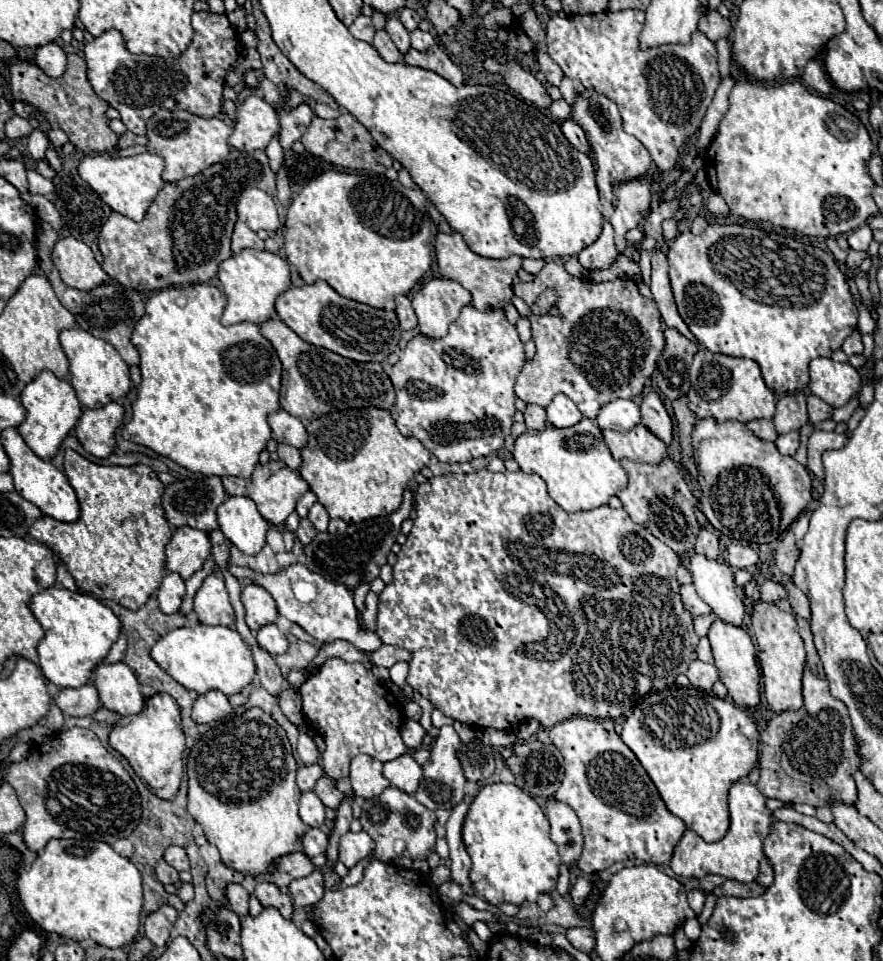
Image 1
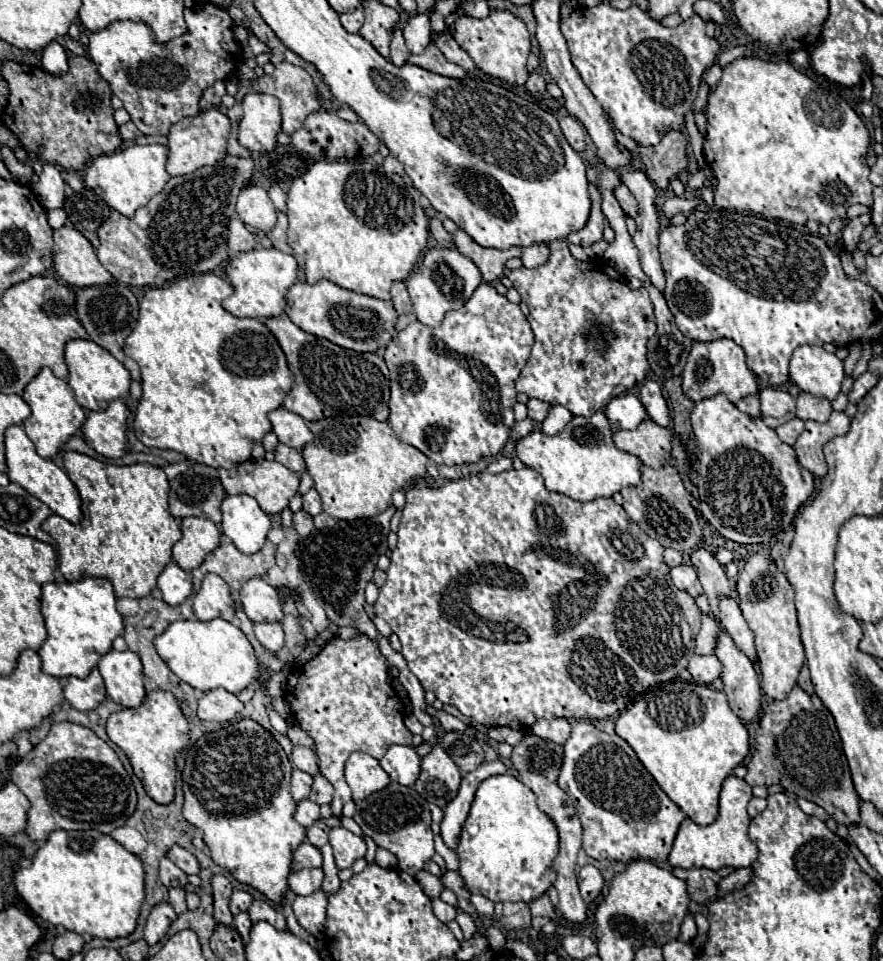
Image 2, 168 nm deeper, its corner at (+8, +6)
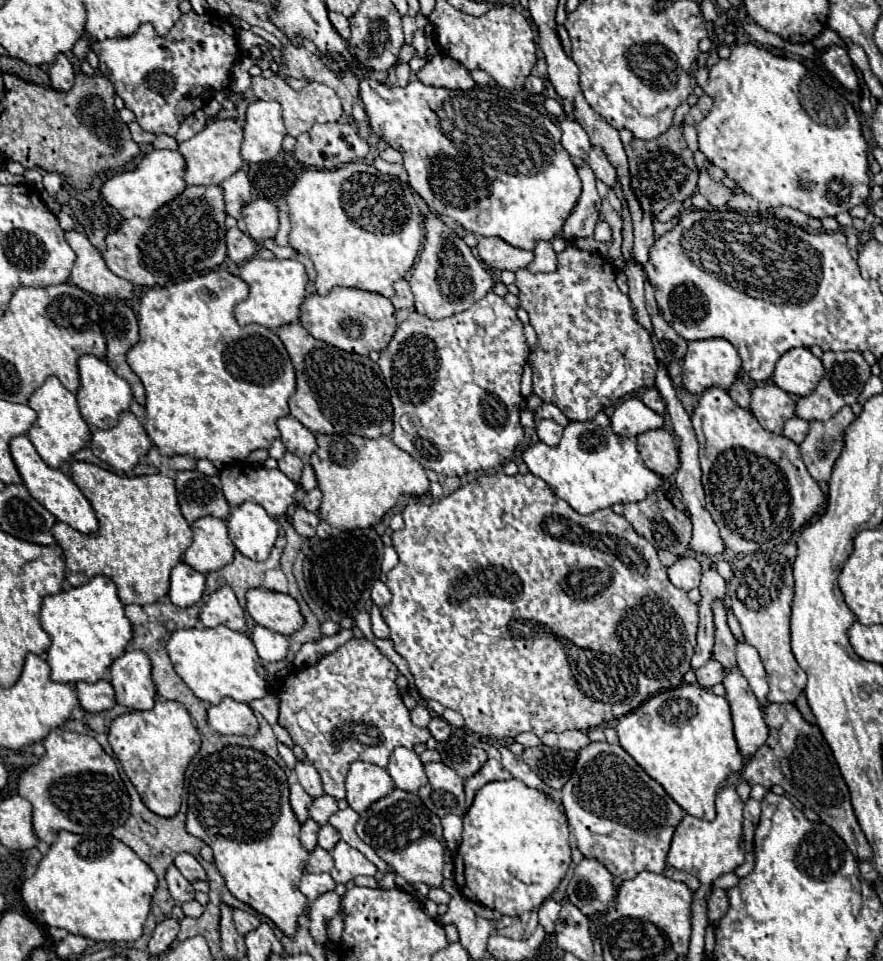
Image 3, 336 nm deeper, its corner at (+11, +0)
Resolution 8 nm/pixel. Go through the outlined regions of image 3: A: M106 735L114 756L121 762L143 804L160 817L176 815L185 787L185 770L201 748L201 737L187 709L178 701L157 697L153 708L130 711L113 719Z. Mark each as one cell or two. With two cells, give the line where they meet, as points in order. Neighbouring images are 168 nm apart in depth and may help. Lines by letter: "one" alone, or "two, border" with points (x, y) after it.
A: one

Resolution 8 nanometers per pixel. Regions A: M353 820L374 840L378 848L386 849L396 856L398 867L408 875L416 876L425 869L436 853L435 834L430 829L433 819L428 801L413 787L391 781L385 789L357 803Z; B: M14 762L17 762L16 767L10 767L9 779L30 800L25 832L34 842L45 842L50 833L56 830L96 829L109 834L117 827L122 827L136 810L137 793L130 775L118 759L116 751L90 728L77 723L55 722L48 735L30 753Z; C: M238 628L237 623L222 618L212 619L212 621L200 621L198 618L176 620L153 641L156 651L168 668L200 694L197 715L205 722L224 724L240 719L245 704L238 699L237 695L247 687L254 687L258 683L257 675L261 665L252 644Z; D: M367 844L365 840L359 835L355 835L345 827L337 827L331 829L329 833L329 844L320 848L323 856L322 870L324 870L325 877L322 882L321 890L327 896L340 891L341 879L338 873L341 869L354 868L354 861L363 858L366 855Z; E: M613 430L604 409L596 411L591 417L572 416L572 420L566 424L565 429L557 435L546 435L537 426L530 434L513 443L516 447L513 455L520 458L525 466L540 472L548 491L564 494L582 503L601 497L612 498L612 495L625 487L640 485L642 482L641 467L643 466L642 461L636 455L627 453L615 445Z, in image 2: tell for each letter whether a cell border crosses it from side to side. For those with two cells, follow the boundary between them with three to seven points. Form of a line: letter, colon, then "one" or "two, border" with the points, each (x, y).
A: one
B: one
C: two, border (199, 693), (212, 688), (222, 687), (236, 695)
D: two, border (330, 844), (335, 866), (338, 870)
E: one

